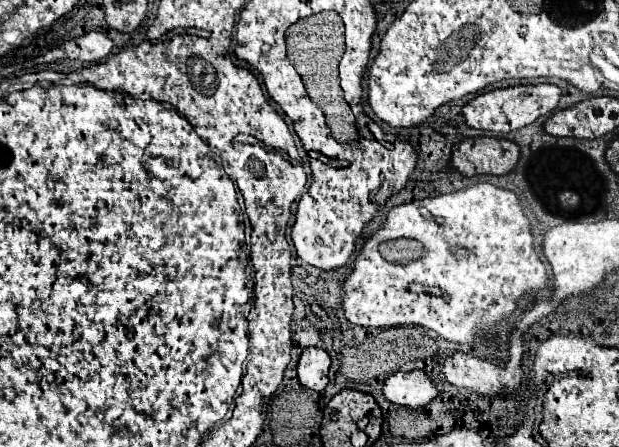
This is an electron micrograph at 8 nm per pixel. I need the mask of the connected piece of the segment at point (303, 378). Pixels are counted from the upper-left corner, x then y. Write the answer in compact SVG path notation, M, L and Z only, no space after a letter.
M307 347L297 363L299 383L311 391L323 391L329 383L329 367L331 357L317 347Z

